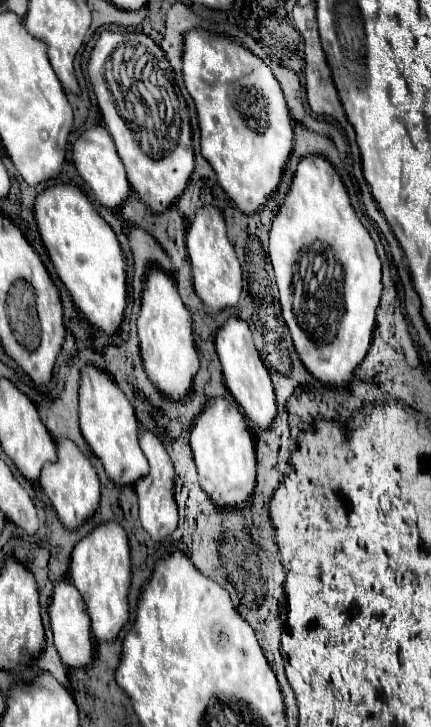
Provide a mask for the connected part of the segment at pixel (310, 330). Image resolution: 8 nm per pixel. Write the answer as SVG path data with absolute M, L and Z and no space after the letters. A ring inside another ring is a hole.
M304 157L304 161L298 163L292 187L272 223L268 253L280 289L282 317L290 329L300 361L308 371L312 371L312 375L316 375L316 379L320 379L320 383L348 387L374 337L376 309L382 295L382 275L374 241L356 217L340 175L324 161L324 157ZM316 343L328 343L328 351L320 355Z

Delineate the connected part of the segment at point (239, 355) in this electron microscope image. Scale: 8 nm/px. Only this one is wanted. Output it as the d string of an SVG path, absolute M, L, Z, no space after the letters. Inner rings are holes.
M230 317L216 335L216 351L218 351L218 359L222 363L224 383L226 383L228 391L232 393L236 403L244 409L244 415L248 417L248 421L254 427L268 429L276 417L276 397L274 397L274 387L272 387L270 375L264 369L264 363L254 347L248 323L242 319Z

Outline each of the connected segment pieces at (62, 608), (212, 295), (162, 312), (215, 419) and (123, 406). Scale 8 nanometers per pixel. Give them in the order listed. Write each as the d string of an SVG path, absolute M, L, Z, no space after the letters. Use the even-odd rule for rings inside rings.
M58 579L54 585L54 595L50 601L50 623L52 623L52 633L54 633L54 643L60 653L60 659L66 667L70 669L80 669L92 665L94 657L94 639L90 631L90 619L84 607L84 601L80 599L80 593L68 579Z
M208 205L198 211L198 215L188 223L186 247L188 247L190 267L192 267L194 291L204 303L204 307L210 313L234 309L242 293L242 269L236 259L234 247L226 237L226 225L220 209Z
M152 269L144 283L142 309L136 323L140 355L148 379L158 387L162 395L168 395L168 399L180 399L180 395L188 395L188 387L192 387L192 379L198 371L198 351L192 337L192 317L184 307L174 281L162 269Z
M214 399L214 403L196 417L190 445L198 467L198 483L216 507L234 509L250 499L256 487L254 439L232 399Z
M86 365L82 369L80 379L80 431L92 449L92 453L102 461L108 479L116 487L134 485L144 475L148 475L148 461L138 445L138 421L134 415L134 407L126 399L126 395L118 389L114 379L94 365Z

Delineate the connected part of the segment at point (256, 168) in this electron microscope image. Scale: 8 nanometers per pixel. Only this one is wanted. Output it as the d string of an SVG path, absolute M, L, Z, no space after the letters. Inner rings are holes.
M202 29L184 37L184 83L192 95L200 121L202 155L212 165L218 185L236 207L252 215L280 185L292 153L294 119L288 113L282 89L260 57L242 45ZM248 77L252 83L248 83ZM238 85L238 87L236 87ZM244 87L256 87L256 99L242 97Z

